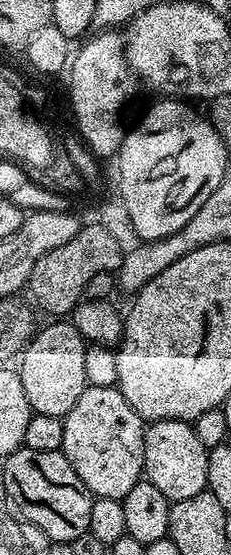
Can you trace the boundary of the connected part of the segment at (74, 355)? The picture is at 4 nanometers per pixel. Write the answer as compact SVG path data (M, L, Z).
M57 318L52 322L54 324L49 324L46 328L37 328L24 345L20 353L22 356L19 375L23 382L23 394L27 394L27 402L34 413L64 418L71 406L79 402L79 394L83 394L87 387L87 341L68 319Z

